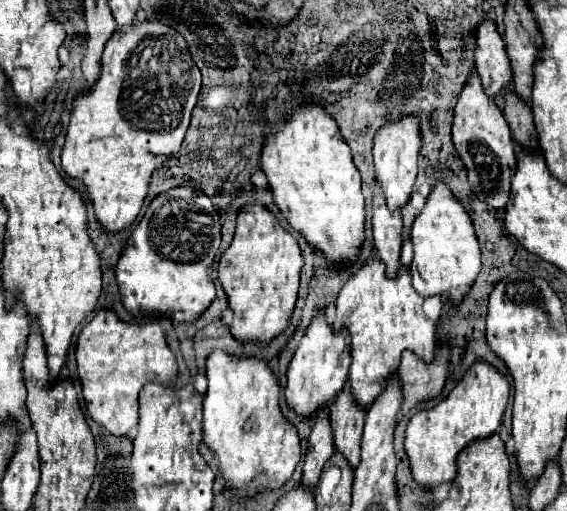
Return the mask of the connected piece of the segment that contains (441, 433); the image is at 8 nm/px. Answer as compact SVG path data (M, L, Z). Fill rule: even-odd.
M476 361L458 385L438 401L438 405L412 415L406 429L406 453L412 465L412 475L422 487L436 487L444 481L452 481L456 475L458 453L474 439L496 433L510 395L510 383L488 361Z

